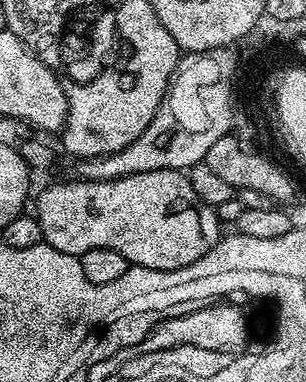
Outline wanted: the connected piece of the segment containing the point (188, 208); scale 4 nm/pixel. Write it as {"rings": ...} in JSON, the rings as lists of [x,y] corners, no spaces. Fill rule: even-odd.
{"rings":[[[155,169],[122,179],[70,179],[70,183],[51,184],[38,197],[35,208],[42,240],[63,253],[79,257],[87,253],[87,249],[115,249],[115,253],[123,253],[126,261],[134,267],[174,271],[199,261],[207,249],[221,240],[223,224],[214,208],[195,197],[188,174],[171,169]]]}

